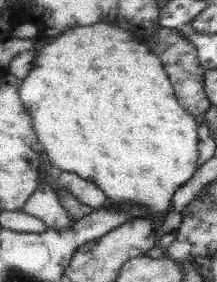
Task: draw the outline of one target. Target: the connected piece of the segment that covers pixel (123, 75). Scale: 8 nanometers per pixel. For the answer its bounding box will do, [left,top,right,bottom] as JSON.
[20,23,200,218]

